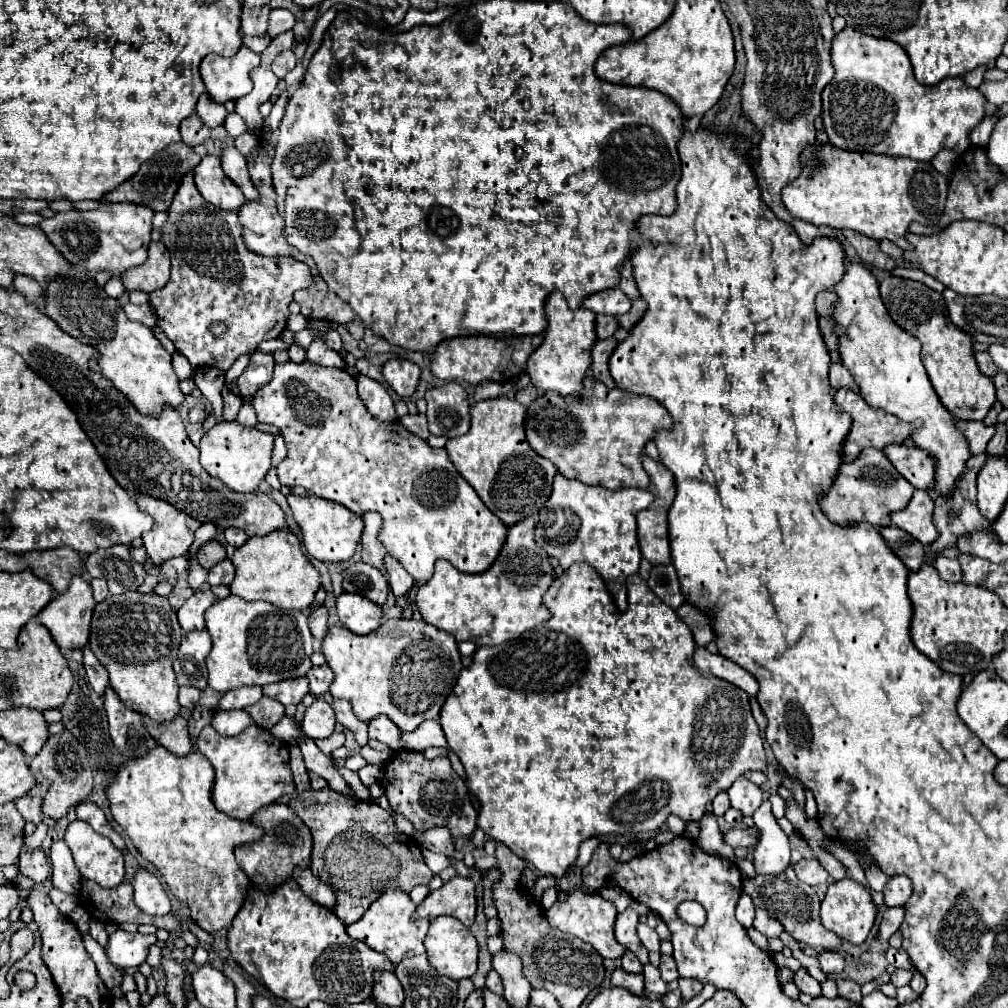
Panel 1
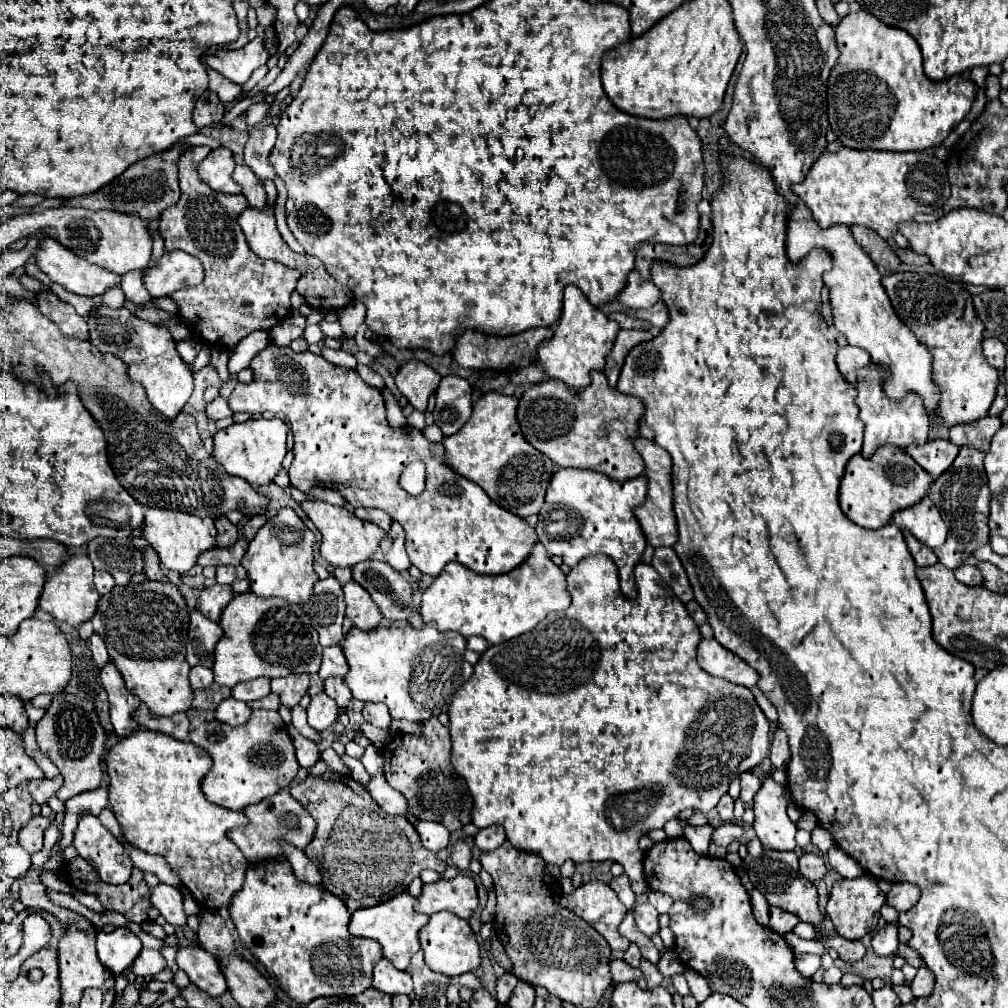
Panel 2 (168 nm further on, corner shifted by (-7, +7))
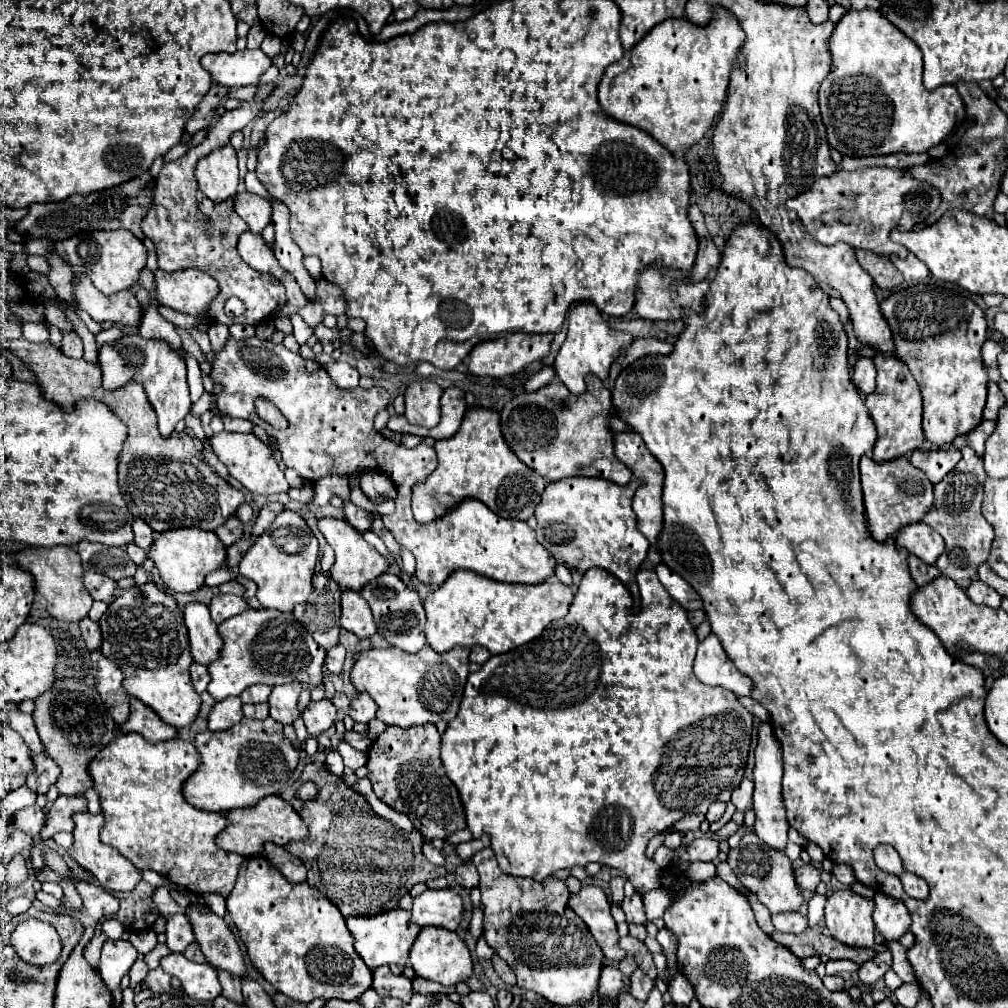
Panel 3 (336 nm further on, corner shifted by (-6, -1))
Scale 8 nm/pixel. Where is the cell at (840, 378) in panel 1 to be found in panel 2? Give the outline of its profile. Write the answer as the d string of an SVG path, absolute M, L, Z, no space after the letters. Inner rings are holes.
M846 345L838 351L836 363L838 363L838 369L840 369L842 377L854 385L856 383L856 369L870 365L872 359L870 359L870 353L866 349Z

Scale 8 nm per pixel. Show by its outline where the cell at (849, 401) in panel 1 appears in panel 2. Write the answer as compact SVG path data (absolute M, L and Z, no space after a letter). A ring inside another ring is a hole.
M868 365L864 369L858 371L858 397L856 397L856 405L860 407L860 411L866 411L866 441L862 447L862 455L874 455L874 451L882 445L896 445L900 449L906 449L908 445L924 445L928 439L928 431L930 431L930 419L924 411L922 399L916 393L908 393L904 399L900 401L892 401L886 397L884 389L882 389L882 381L888 377L886 373L888 369L882 365Z

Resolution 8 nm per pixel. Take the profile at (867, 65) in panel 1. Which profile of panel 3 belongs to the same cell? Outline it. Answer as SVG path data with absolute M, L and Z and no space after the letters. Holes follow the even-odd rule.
M865 9L865 11L847 11L843 15L843 19L837 23L831 39L829 39L829 49L833 55L833 69L827 75L827 79L823 81L821 89L819 89L819 105L821 105L821 115L823 115L823 123L827 127L827 139L829 145L833 149L837 149L841 155L849 155L849 157L863 157L863 155L889 155L889 153L925 153L931 147L943 143L943 139L955 129L955 125L959 121L965 119L965 103L961 103L961 95L955 89L955 85L941 85L935 91L927 91L923 87L923 57L919 47L907 37L901 35L901 31L897 27L893 27L881 13L873 11L873 9Z

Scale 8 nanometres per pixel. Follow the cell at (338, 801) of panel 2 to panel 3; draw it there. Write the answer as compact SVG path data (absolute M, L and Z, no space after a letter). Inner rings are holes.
M323 763L305 765L301 777L303 781L315 783L319 793L309 801L301 801L295 795L283 795L309 827L309 837L299 843L289 843L287 851L305 863L309 871L307 883L335 903L343 917L391 911L415 883L445 877L445 867L437 867L425 859L419 831L407 833L379 817L363 795L345 785L341 777L329 773Z

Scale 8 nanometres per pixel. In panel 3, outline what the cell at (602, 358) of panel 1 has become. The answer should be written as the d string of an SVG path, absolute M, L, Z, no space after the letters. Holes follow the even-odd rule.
M635 339L629 347L627 347L627 351L613 363L613 367L611 367L611 373L609 373L609 385L613 387L613 383L615 383L615 379L617 379L617 375L629 365L629 363L633 363L635 359L639 359L639 357L643 357L643 355L649 355L649 353L671 353L671 343L665 343L665 341L657 341L657 339Z

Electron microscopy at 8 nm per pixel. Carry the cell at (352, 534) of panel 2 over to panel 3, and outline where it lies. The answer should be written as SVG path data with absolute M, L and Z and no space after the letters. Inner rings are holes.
M323 517L317 521L319 531L323 533L323 537L327 539L327 543L335 549L335 563L331 567L331 577L347 589L359 591L367 581L375 579L377 575L387 571L387 559L373 547L369 545L359 531L355 531L345 519L333 519L333 517Z

